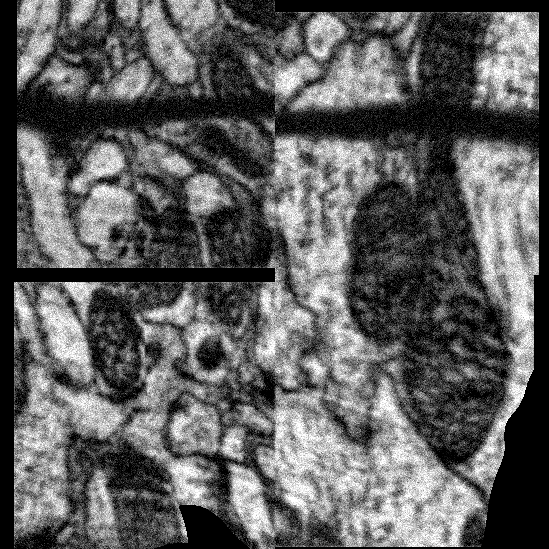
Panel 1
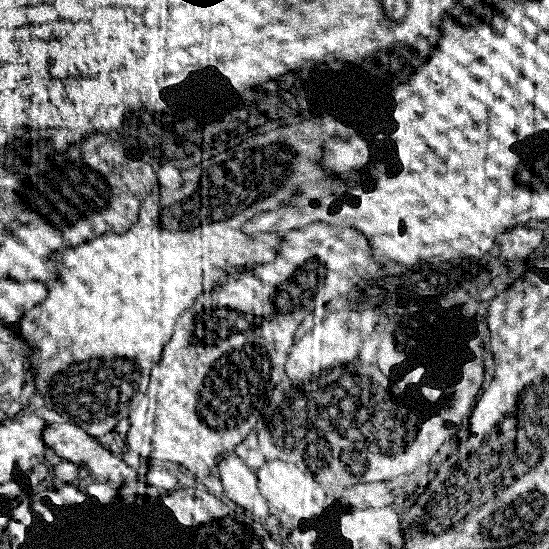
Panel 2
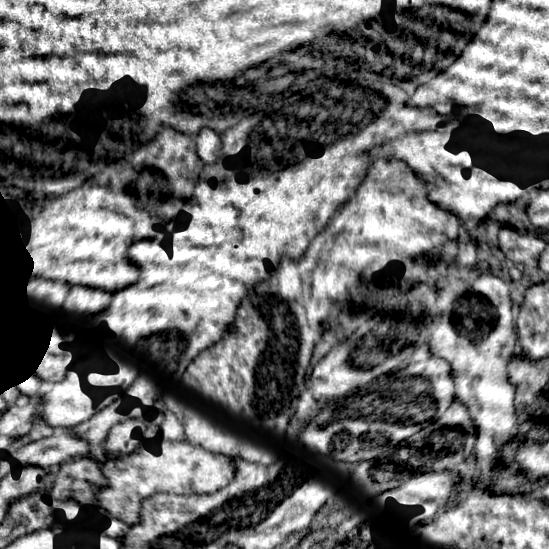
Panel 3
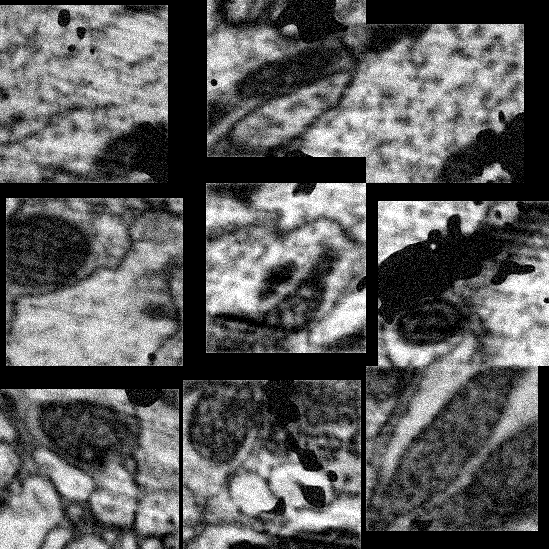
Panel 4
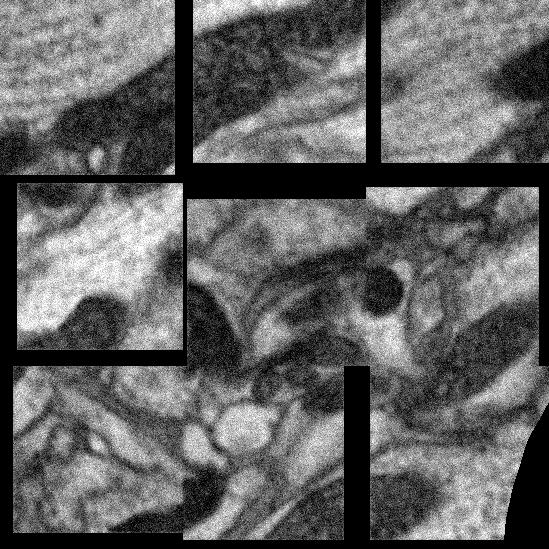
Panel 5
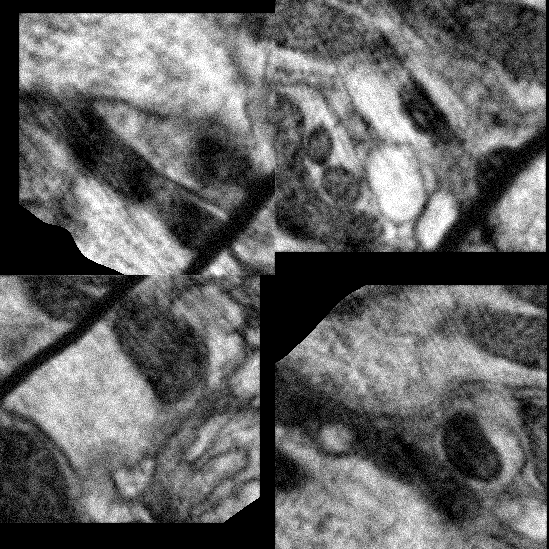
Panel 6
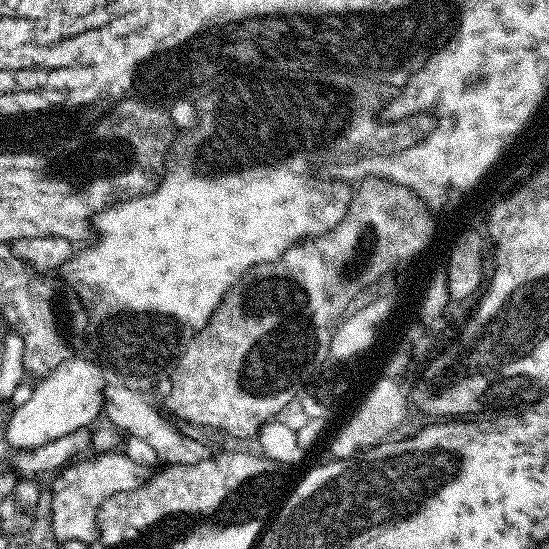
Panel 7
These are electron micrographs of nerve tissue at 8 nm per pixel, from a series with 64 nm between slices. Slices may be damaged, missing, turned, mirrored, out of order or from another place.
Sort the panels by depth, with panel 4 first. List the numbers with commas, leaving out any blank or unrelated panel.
4, 6, 2, 7, 5, 3, 1

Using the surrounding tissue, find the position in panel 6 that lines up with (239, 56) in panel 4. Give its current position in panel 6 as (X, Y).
(110, 205)

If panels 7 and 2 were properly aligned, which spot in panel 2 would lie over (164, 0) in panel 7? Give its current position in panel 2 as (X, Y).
(164, 61)

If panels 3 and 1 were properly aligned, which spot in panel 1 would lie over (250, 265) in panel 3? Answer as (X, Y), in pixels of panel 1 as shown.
(279, 161)

